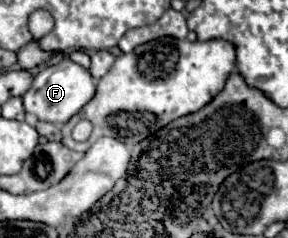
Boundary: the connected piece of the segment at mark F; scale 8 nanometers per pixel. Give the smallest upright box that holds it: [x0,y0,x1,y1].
[23,58,95,124]

